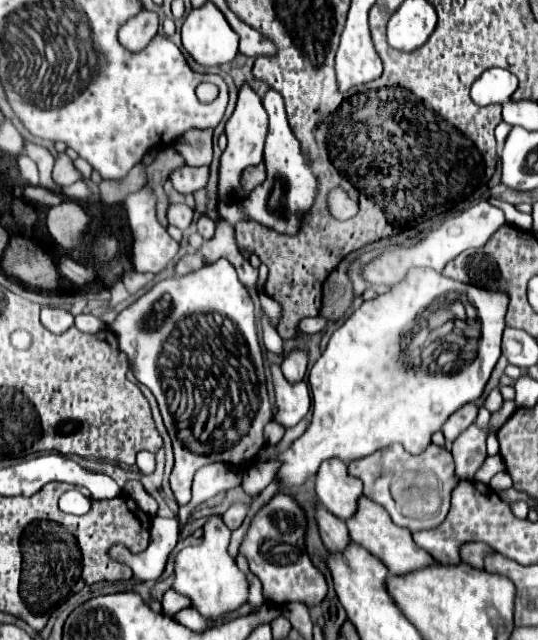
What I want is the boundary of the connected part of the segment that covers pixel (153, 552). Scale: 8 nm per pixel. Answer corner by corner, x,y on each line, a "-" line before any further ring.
156,516
151,522
149,547
143,553
133,555
123,545
115,545
111,549
111,555
127,563
139,581
159,579
159,575
165,569
169,553
177,545
177,533
179,533
177,519
163,519

